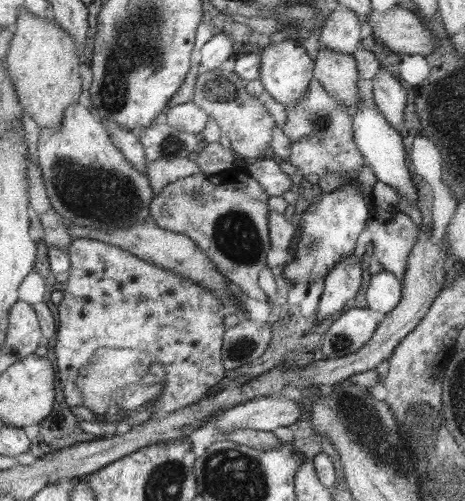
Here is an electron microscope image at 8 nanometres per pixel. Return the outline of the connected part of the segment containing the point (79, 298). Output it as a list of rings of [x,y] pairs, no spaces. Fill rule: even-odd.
[[[77,238],[70,244],[68,252],[72,264],[69,278],[64,284],[63,300],[57,306],[59,327],[54,352],[60,386],[64,392],[66,402],[72,412],[79,418],[113,424],[123,421],[140,425],[149,420],[151,413],[155,414],[159,411],[172,413],[203,400],[208,397],[207,394],[213,386],[217,386],[225,376],[229,376],[229,370],[224,365],[223,360],[224,334],[228,330],[228,328],[225,328],[223,320],[227,316],[227,310],[225,310],[223,300],[219,300],[219,296],[213,290],[193,282],[191,278],[185,278],[185,276],[175,274],[167,268],[161,268],[161,266],[147,260],[141,260],[141,257],[135,256],[132,252],[119,247],[119,245],[109,244],[105,241]]]

